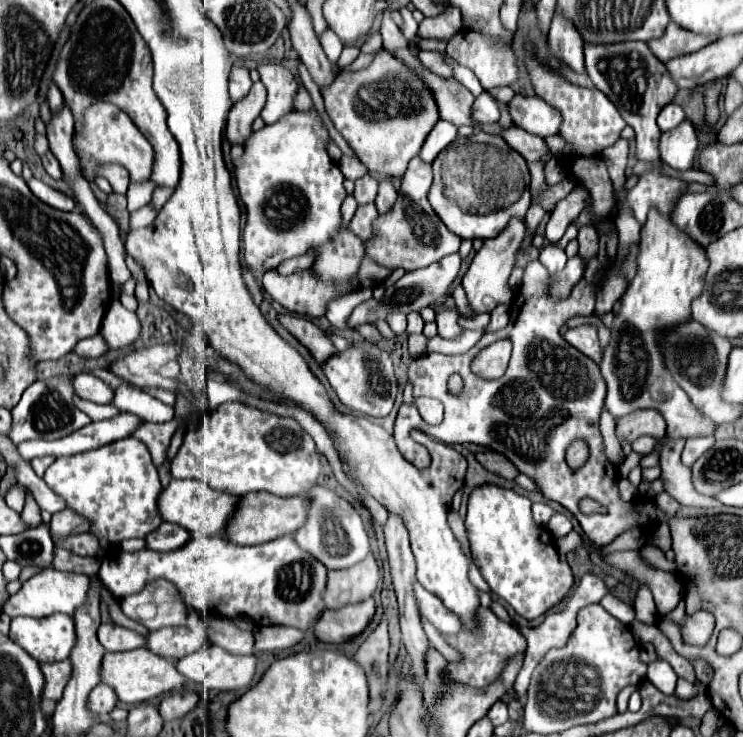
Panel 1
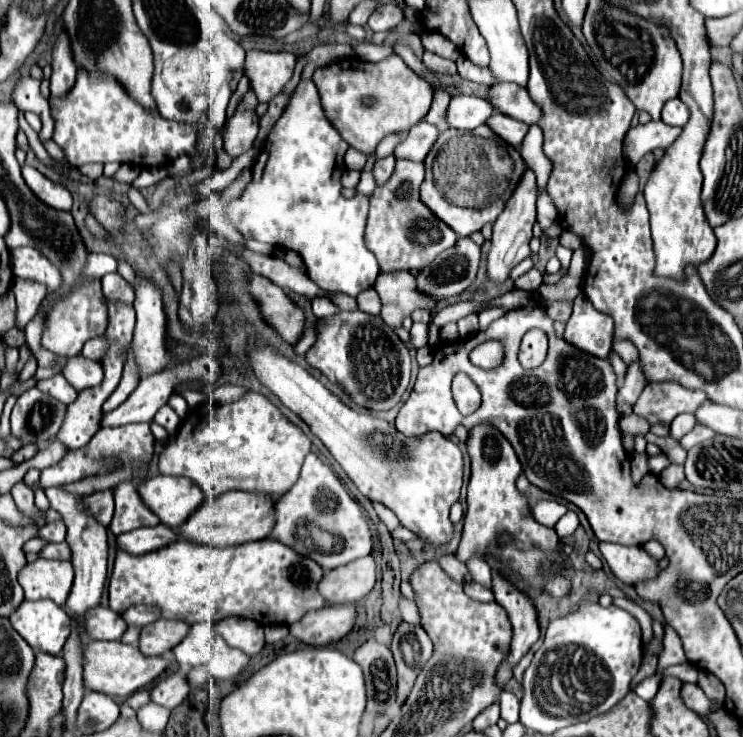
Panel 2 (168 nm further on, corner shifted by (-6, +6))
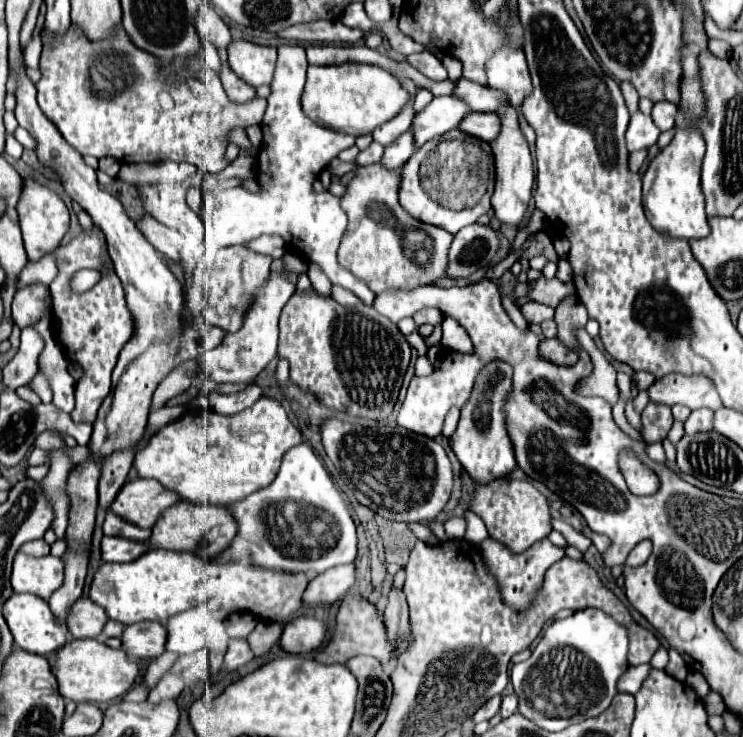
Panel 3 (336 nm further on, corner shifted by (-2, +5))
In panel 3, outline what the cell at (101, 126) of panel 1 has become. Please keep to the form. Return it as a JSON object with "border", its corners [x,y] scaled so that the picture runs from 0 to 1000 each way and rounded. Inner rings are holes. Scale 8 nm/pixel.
{"border":[[[101,35],[93,38],[93,43],[69,60],[58,62],[55,73],[55,109],[48,114],[50,138],[58,155],[77,171],[82,185],[96,195],[106,209],[112,212],[149,212],[160,220],[254,220],[262,223],[268,231],[292,236],[297,233],[306,220],[303,220],[303,185],[311,174],[316,171],[338,171],[349,168],[359,136],[354,133],[341,133],[338,138],[330,141],[316,141],[306,133],[303,122],[297,114],[279,117],[271,111],[271,90],[273,84],[268,79],[254,81],[252,95],[254,106],[249,111],[222,111],[219,95],[211,90],[211,81],[203,73],[190,71],[182,65],[163,38],[157,43],[157,52],[141,54],[141,57],[120,57],[109,41]],[[122,95],[136,98],[136,103],[125,103]],[[230,122],[230,125],[227,125]]]}

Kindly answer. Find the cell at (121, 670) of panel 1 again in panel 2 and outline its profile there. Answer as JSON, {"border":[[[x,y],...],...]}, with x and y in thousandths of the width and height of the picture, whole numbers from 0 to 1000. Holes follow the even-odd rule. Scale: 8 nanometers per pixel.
{"border":[[[125,870],[114,875],[114,902],[112,902],[112,927],[114,935],[144,940],[152,948],[171,948],[182,938],[198,932],[225,908],[225,894],[198,891],[184,878],[168,875],[163,870]]]}

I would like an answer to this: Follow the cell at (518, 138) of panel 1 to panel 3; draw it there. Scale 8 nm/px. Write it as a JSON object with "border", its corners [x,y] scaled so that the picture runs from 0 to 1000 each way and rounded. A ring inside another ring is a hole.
{"border":[[[634,152],[618,171],[626,182],[647,187],[653,193],[664,193],[674,179],[674,160],[664,152]]]}

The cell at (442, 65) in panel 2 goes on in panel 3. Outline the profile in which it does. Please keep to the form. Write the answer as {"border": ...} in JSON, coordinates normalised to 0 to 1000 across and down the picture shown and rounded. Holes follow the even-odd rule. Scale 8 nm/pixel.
{"border":[[[567,71],[567,73],[553,73],[548,76],[548,84],[561,92],[567,100],[572,100],[580,109],[602,109],[602,95],[594,87],[594,81],[588,76],[583,76],[580,71]]]}

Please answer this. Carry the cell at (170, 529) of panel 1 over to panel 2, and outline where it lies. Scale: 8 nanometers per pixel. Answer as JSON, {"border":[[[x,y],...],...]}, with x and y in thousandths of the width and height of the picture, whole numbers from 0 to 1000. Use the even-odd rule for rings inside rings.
{"border":[[[211,712],[206,718],[182,718],[174,723],[163,723],[157,729],[157,742],[174,753],[190,753],[190,750],[211,748],[236,731],[238,731],[236,718]]]}

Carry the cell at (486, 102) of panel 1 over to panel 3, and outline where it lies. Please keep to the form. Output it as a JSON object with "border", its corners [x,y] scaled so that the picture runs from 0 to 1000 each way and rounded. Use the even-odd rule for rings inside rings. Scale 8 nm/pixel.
{"border":[[[585,130],[580,141],[556,163],[556,182],[561,198],[580,187],[594,187],[599,179],[615,174],[637,149],[615,130]]]}

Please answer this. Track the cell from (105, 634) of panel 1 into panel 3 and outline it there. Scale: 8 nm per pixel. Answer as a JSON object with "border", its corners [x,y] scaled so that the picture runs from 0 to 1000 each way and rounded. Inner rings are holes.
{"border":[[[106,811],[96,822],[90,849],[98,866],[133,866],[144,841],[147,839],[136,822],[120,811]]]}

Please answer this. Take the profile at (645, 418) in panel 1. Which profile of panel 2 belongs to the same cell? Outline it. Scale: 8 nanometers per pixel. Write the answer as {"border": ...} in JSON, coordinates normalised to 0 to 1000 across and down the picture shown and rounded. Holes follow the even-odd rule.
{"border":[[[908,517],[873,520],[860,536],[852,558],[876,577],[903,574],[914,560],[935,560],[952,536],[941,528],[922,528]]]}

